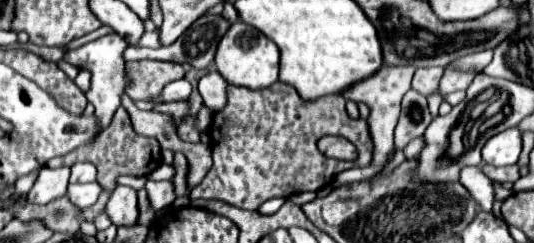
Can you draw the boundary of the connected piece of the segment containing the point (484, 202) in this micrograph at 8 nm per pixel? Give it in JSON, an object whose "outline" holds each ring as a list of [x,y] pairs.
{"outline":[[[465,167],[461,171],[461,183],[471,193],[471,197],[477,199],[477,205],[481,211],[493,213],[495,187],[493,187],[493,181],[487,179],[479,167]]]}

